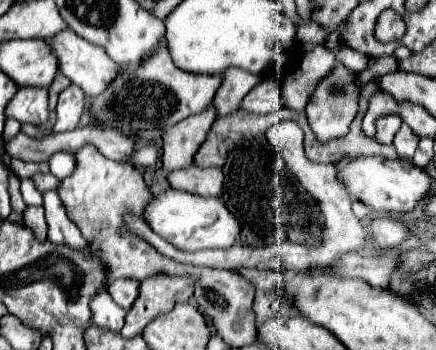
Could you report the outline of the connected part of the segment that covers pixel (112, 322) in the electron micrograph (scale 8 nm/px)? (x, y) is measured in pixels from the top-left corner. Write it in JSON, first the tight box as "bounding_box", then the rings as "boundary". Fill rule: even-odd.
{"bounding_box":[89,285,125,331],"boundary":[[[107,285],[97,289],[97,295],[89,301],[91,313],[93,313],[93,323],[99,327],[109,327],[111,331],[119,331],[121,323],[125,323],[125,309],[121,309],[109,295]]]}

